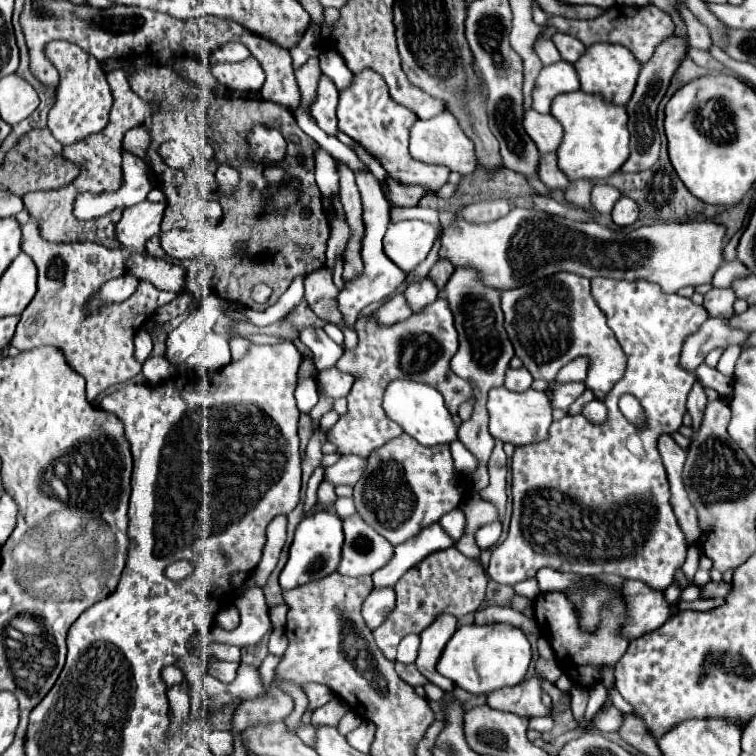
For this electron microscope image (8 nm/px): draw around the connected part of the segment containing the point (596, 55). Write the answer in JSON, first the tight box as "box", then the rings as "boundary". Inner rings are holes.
{"box":[573,44,639,106],"boundary":[[[593,44],[589,46],[583,56],[573,64],[579,80],[581,80],[581,90],[585,94],[599,94],[605,102],[615,102],[617,106],[625,106],[633,94],[635,88],[635,78],[639,76],[639,62],[635,56],[629,54],[629,50],[621,44]]]}

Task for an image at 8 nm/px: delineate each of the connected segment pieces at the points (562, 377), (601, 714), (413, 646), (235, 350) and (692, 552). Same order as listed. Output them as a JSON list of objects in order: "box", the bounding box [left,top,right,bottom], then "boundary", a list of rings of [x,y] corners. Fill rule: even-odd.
[{"box":[555,356,589,382],"boundary":[[[586,356],[576,358],[557,374],[555,380],[557,382],[584,382],[587,377],[588,366],[589,358]],[[581,358],[583,358],[583,364],[581,364]]]},{"box":[593,708,623,732],"boundary":[[[607,708],[607,710],[599,710],[593,718],[593,724],[597,726],[599,732],[617,732],[617,728],[621,726],[623,714],[617,708]]]},{"box":[397,634,419,664],"boundary":[[[409,634],[399,644],[397,660],[403,662],[403,664],[411,664],[411,662],[416,661],[417,650],[419,650],[419,636],[417,634]]]},{"box":[231,336,251,360],"boundary":[[[239,336],[239,338],[233,338],[233,340],[231,340],[231,354],[233,354],[233,360],[243,358],[249,346],[251,346],[251,342],[247,342],[245,338],[241,338],[241,336]]]},{"box":[682,544,699,578],"boundary":[[[695,544],[690,545],[687,548],[687,555],[682,566],[682,570],[684,574],[687,574],[687,578],[694,578],[697,572],[697,564],[699,564],[699,558],[699,548],[695,546]]]}]

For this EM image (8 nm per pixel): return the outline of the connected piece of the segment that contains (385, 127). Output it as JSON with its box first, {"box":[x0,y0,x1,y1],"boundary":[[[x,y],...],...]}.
{"box":[337,70,451,192],"boundary":[[[363,70],[353,78],[353,84],[339,92],[337,105],[337,120],[339,130],[359,142],[367,152],[371,152],[381,166],[399,182],[403,184],[421,184],[427,186],[431,192],[437,192],[445,182],[451,170],[447,166],[423,164],[411,158],[409,154],[409,128],[415,124],[417,116],[407,110],[405,106],[397,106],[391,102],[387,84],[383,78],[373,70]]]}

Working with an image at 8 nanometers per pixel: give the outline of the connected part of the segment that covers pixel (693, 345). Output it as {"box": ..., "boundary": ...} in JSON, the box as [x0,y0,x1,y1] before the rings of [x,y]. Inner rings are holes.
{"box":[681,318,749,370],"boundary":[[[709,318],[697,334],[691,334],[685,340],[683,354],[681,354],[681,366],[685,370],[695,370],[699,364],[703,364],[705,356],[715,350],[727,350],[729,346],[745,346],[749,340],[749,332],[733,328],[729,318]]]}

